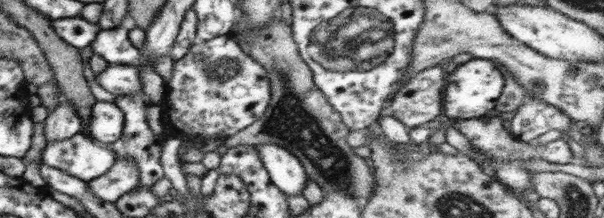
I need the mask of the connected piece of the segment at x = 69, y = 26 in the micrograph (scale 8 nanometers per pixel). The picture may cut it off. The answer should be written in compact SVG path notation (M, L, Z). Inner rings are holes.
M79 16L77 18L55 19L51 21L51 27L60 39L78 49L91 46L100 33L97 24L79 19Z

